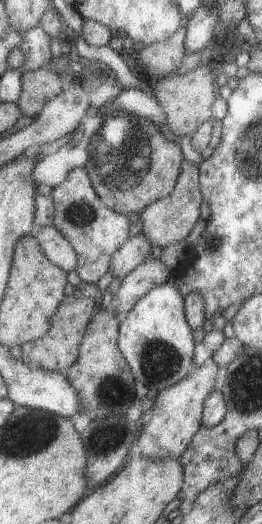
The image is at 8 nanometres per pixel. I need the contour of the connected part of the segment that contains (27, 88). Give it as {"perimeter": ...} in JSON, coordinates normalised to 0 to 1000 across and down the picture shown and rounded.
{"perimeter":[[[191,128],[84,134],[84,177],[61,195],[88,219],[137,223],[168,198],[248,168],[248,153]]]}

